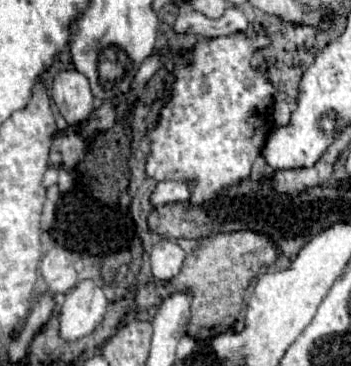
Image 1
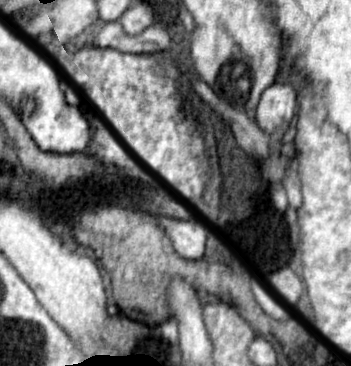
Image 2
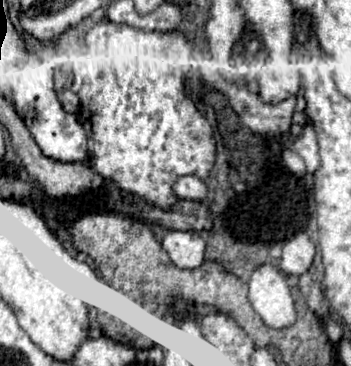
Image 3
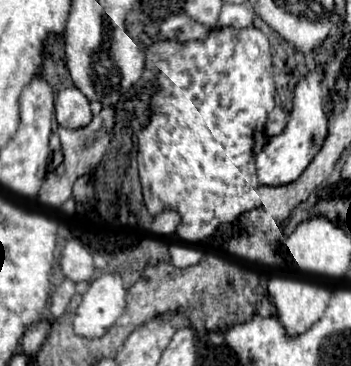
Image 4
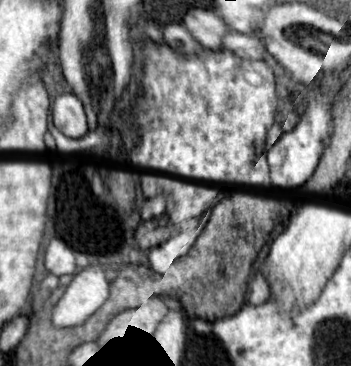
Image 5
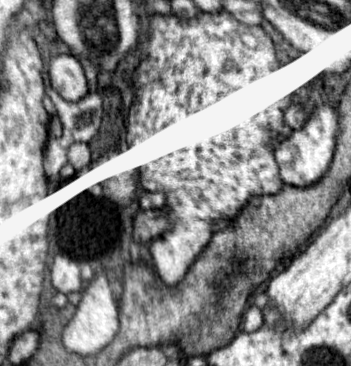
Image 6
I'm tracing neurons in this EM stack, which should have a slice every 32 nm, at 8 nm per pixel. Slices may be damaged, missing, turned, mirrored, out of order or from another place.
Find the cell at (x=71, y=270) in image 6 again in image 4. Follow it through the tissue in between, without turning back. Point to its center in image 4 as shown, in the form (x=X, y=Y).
(x=77, y=263)

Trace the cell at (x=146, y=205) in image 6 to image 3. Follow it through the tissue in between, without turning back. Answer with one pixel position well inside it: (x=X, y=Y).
(x=188, y=188)

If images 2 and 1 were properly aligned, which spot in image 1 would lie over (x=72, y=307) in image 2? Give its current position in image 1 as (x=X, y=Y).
(x=279, y=322)

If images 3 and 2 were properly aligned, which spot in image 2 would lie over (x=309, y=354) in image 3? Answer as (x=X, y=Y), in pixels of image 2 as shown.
(x=309, y=345)

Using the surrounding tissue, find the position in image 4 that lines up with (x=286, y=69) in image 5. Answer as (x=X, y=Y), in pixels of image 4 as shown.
(x=280, y=38)

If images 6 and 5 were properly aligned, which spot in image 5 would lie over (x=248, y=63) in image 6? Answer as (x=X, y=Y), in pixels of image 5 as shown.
(x=249, y=100)

